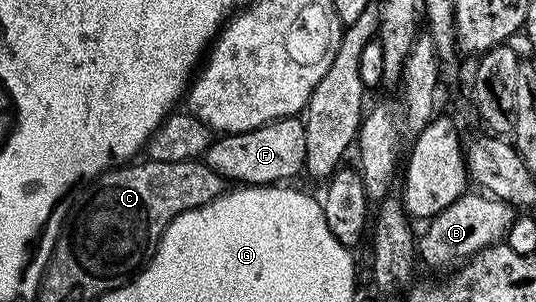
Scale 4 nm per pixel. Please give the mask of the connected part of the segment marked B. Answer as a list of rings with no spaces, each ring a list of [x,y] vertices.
[[[467,192],[457,198],[452,205],[444,208],[437,216],[429,219],[426,231],[421,231],[416,242],[416,254],[430,270],[454,272],[467,260],[474,257],[487,246],[501,243],[506,231],[514,223],[515,207],[509,206],[499,198],[487,196],[482,192]]]

